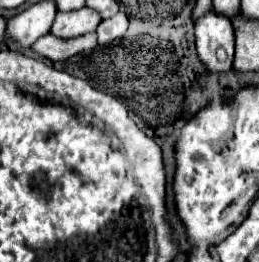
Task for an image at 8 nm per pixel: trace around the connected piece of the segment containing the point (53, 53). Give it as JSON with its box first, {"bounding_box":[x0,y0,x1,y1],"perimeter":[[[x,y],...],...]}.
{"bounding_box":[33,32,97,62],"perimeter":[[[91,32],[89,36],[79,36],[77,40],[57,40],[55,36],[43,36],[33,44],[33,52],[37,52],[43,58],[49,58],[53,62],[67,60],[75,54],[93,50],[97,46],[97,34]]]}

